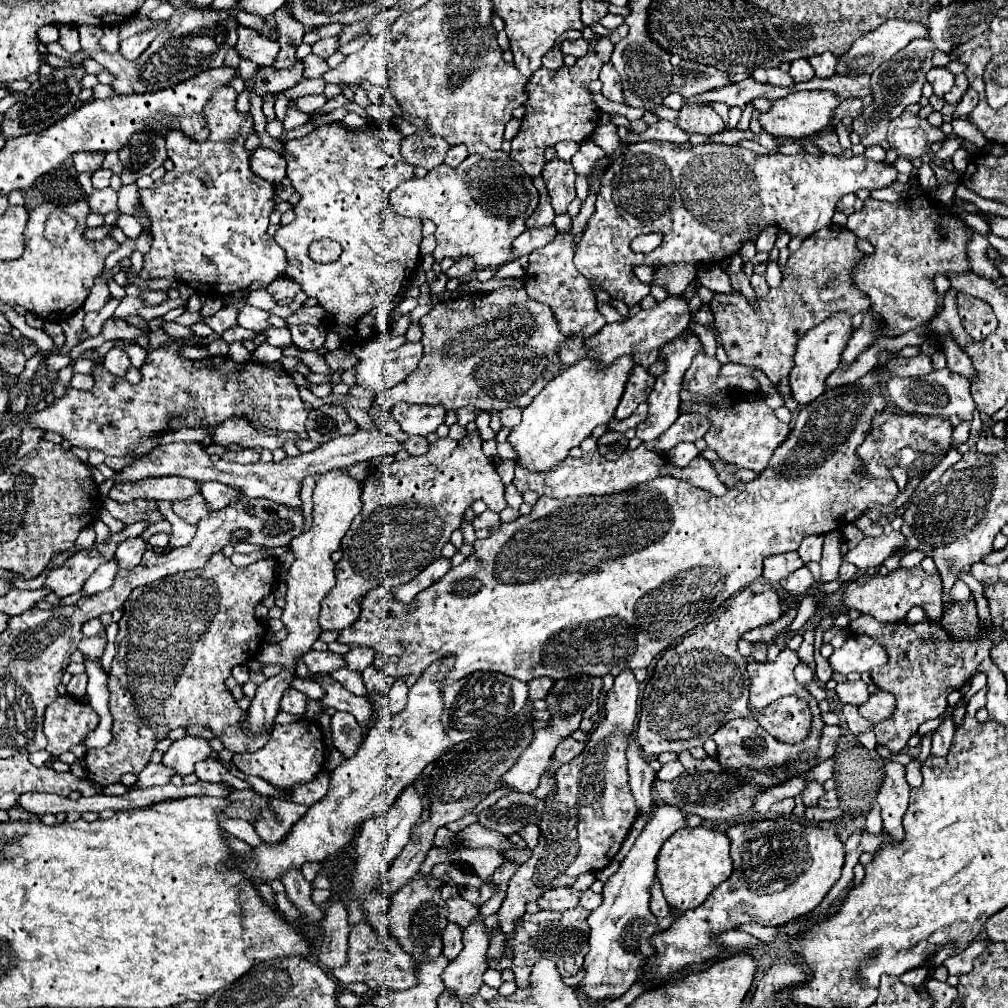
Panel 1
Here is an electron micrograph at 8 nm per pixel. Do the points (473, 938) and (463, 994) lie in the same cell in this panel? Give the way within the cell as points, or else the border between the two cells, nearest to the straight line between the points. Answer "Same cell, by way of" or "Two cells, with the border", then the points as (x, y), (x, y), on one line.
Same cell, by way of (473, 975)

